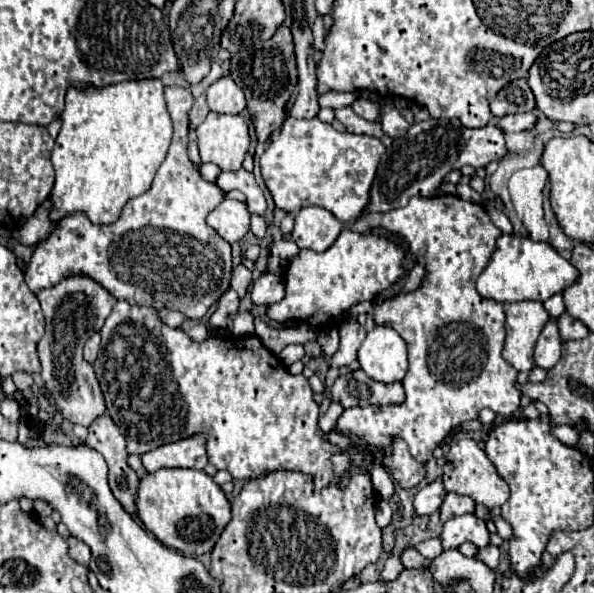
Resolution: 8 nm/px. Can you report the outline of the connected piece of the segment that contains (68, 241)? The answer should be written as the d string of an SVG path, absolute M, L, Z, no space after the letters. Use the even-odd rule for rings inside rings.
M169 85L165 87L165 99L173 119L173 141L165 161L155 173L151 189L131 199L123 207L119 221L111 225L91 225L91 221L87 221L87 217L79 217L79 213L75 213L75 217L61 219L55 233L33 251L33 257L25 269L25 283L33 293L59 283L71 273L83 273L99 281L117 299L125 299L135 305L155 305L155 309L171 307L189 319L201 319L209 307L229 289L231 245L217 233L211 233L211 227L205 223L207 213L213 211L225 195L215 183L205 181L199 169L187 157L189 109L193 105L193 95L189 87Z

